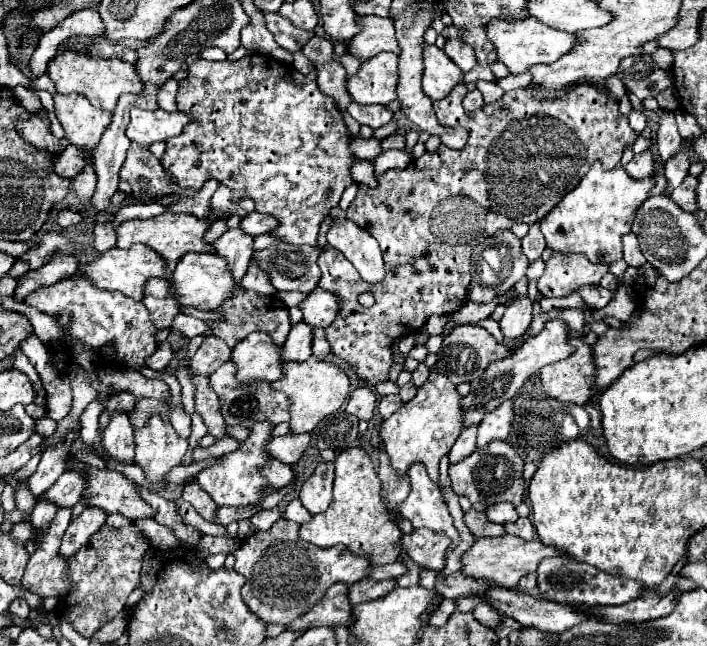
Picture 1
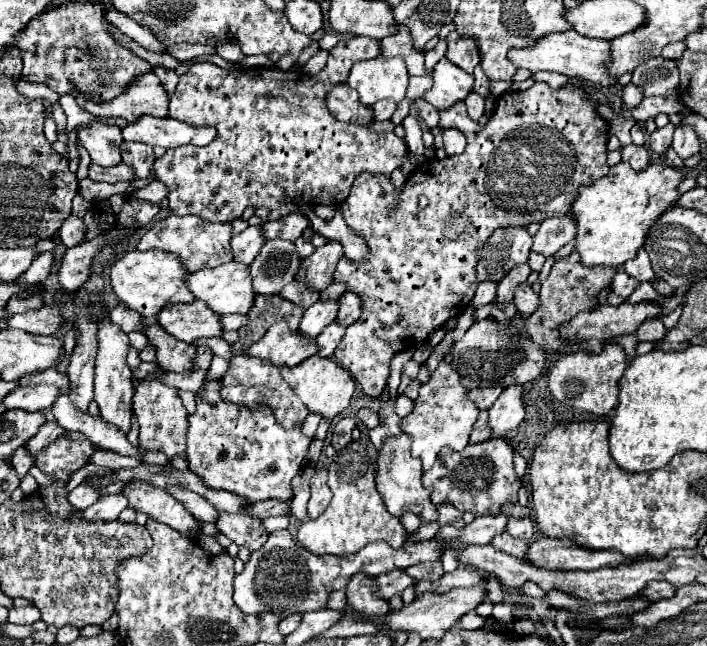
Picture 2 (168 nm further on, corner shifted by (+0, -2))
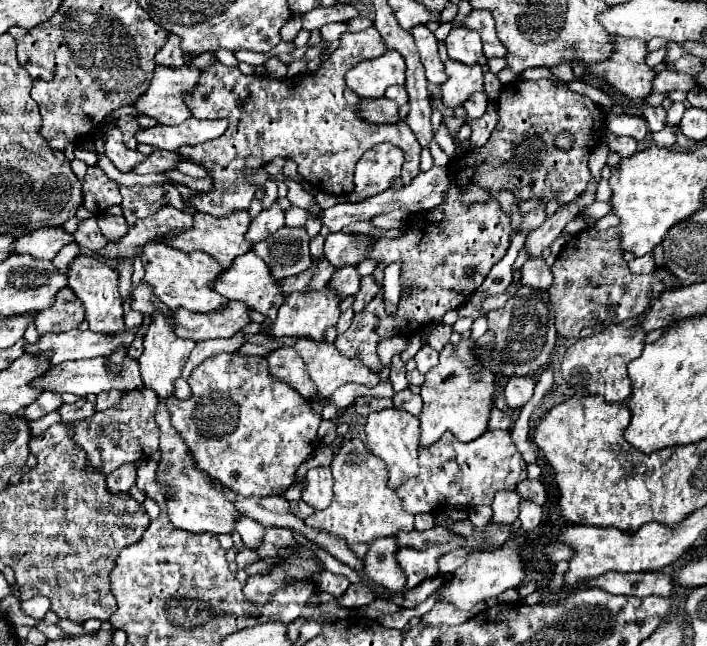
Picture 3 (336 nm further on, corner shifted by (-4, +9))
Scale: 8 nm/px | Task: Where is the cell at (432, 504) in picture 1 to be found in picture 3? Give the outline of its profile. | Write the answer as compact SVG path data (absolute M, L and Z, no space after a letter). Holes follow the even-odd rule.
M388 408L382 412L374 412L368 416L366 422L366 440L370 450L380 456L388 464L388 488L398 490L404 482L418 476L418 440L420 440L420 428L418 418L406 410Z

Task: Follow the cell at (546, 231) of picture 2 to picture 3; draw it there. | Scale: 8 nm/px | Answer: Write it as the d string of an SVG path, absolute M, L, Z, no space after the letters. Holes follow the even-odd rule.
M592 202L590 206L586 206L584 210L582 210L582 214L578 214L576 218L580 218L580 220L586 220L586 218L592 218L592 220L598 220L598 218L602 218L602 216L606 216L606 214L610 214L612 210L610 210L610 202Z

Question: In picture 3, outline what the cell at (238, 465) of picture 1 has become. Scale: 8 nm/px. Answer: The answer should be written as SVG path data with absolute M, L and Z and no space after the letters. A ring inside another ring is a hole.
M218 354L204 360L192 372L188 384L192 396L188 400L170 396L166 406L172 426L186 442L196 466L240 494L284 494L294 482L298 466L316 450L322 416L312 410L310 402L288 384L272 380L260 356ZM202 424L234 424L234 430L216 436Z

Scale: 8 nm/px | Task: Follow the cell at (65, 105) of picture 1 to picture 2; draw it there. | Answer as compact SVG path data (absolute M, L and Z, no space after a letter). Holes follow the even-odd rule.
M92 121L86 129L78 131L78 141L90 153L92 163L98 163L102 167L112 167L120 163L122 131L118 127Z

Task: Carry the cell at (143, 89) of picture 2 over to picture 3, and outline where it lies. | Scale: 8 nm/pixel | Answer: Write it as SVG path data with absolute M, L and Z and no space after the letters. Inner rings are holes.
M184 64L182 68L166 68L156 66L152 82L148 90L138 96L132 106L160 124L180 124L192 114L188 114L188 108L182 100L182 92L192 90L198 80L198 68L192 68Z

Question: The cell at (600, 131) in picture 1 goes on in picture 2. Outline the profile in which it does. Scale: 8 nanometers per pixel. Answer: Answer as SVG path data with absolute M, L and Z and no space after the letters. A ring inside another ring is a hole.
M534 83L526 91L508 91L496 99L492 121L488 121L486 127L480 127L466 115L464 103L444 109L440 115L444 115L440 125L460 129L466 135L468 145L462 155L442 161L426 159L410 173L402 193L394 191L388 175L360 173L342 205L346 225L354 229L356 235L364 237L370 253L362 263L342 257L334 273L334 281L348 283L348 289L356 291L364 303L362 317L346 329L334 357L370 397L380 397L384 391L394 353L424 343L434 329L440 329L448 319L466 311L480 283L476 279L478 251L498 227L542 223L548 217L566 215L572 209L580 185L592 185L608 173L606 121L582 99L582 91L576 85L554 91L546 83ZM420 195L428 197L424 209L418 207Z

